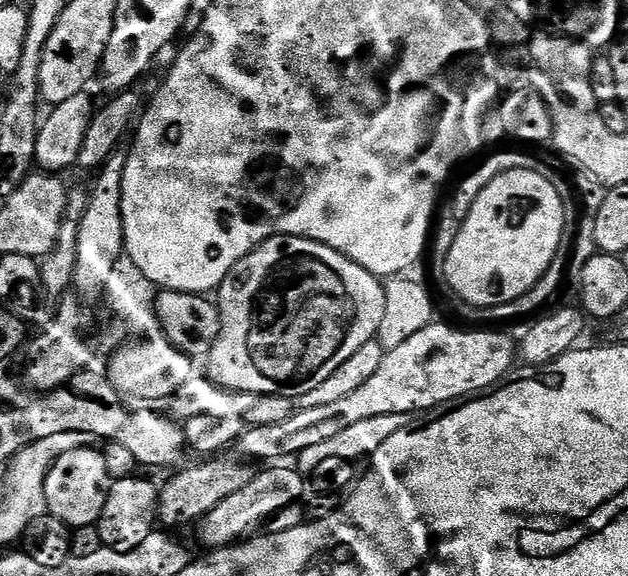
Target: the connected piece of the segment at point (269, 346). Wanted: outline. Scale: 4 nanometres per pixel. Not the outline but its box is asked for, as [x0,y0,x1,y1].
[205,234,385,400]

